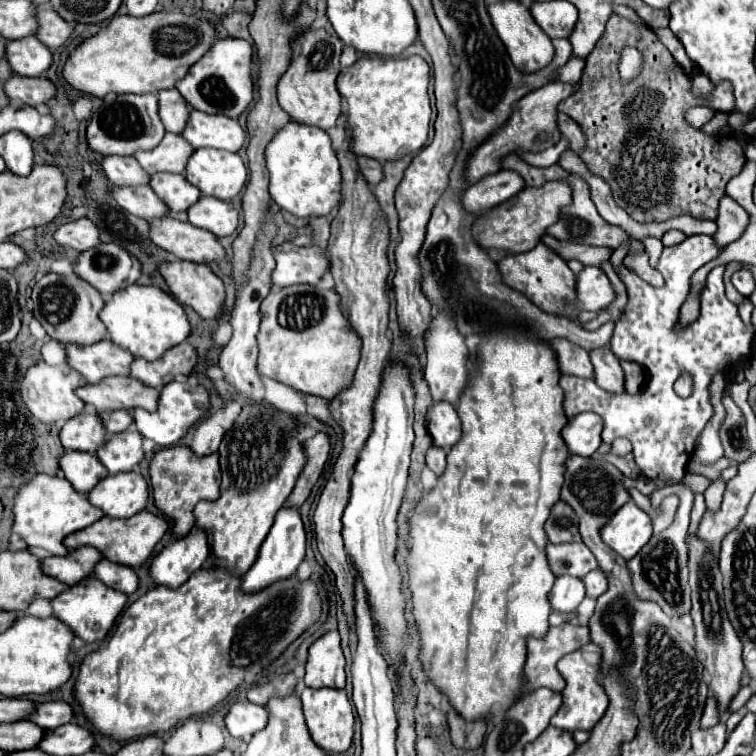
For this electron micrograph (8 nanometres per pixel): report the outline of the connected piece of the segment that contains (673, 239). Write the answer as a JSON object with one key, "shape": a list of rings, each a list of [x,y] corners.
{"shape":[[[671,229],[671,231],[663,233],[661,243],[663,243],[665,247],[669,247],[669,245],[677,245],[677,243],[681,243],[685,237],[687,237],[685,233],[681,233],[681,231],[677,231],[677,229]]]}

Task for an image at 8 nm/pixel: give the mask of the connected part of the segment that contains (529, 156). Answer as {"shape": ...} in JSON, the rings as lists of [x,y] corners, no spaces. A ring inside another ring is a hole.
{"shape":[[[563,139],[555,145],[555,147],[549,147],[547,151],[539,151],[539,153],[529,153],[529,151],[523,151],[523,153],[517,153],[525,163],[529,165],[535,165],[535,167],[549,167],[549,165],[555,165],[559,155],[567,149],[567,143],[563,143]]]}

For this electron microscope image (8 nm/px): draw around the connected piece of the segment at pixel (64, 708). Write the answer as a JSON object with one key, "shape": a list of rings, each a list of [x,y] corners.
{"shape":[[[63,701],[37,703],[33,713],[27,719],[47,731],[47,729],[53,729],[53,727],[69,723],[73,719],[73,709],[71,709],[71,705],[67,705]]]}

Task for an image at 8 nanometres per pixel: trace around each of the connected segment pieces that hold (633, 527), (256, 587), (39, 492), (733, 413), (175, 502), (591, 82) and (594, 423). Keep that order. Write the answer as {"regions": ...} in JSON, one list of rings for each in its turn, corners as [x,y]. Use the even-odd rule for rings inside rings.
{"regions":[[[[629,501],[605,523],[599,535],[607,547],[629,561],[651,539],[651,519],[633,501]]],[[[283,507],[277,517],[275,517],[275,523],[265,539],[265,543],[261,545],[261,551],[259,551],[259,557],[257,561],[253,563],[253,567],[247,571],[247,575],[243,575],[243,583],[241,583],[241,591],[247,593],[247,595],[253,595],[253,593],[259,593],[263,591],[265,587],[269,587],[271,583],[277,583],[277,581],[283,581],[283,579],[289,579],[299,563],[303,561],[305,557],[305,547],[307,547],[307,539],[305,539],[305,529],[303,529],[303,521],[299,517],[299,511],[297,509],[287,509]]],[[[39,473],[19,487],[15,495],[13,515],[15,515],[15,521],[11,531],[19,535],[29,547],[47,549],[51,555],[65,555],[67,549],[63,545],[63,537],[67,537],[69,533],[81,531],[87,525],[93,525],[103,517],[103,511],[93,507],[87,501],[87,495],[77,493],[67,479]]],[[[729,395],[723,397],[723,407],[727,415],[719,427],[719,439],[721,439],[721,445],[725,447],[725,457],[737,463],[743,463],[751,455],[747,449],[745,417]]],[[[173,445],[157,451],[149,463],[151,475],[151,489],[155,507],[173,519],[173,539],[185,537],[193,525],[193,507],[199,501],[215,501],[219,499],[219,485],[221,485],[221,471],[219,471],[219,455],[197,457],[185,445]]],[[[611,15],[603,37],[597,41],[595,49],[587,55],[585,61],[587,63],[581,81],[577,83],[575,91],[563,103],[559,103],[557,109],[569,115],[583,129],[585,147],[581,149],[579,157],[587,163],[589,171],[603,177],[611,185],[615,201],[639,223],[665,221],[679,215],[715,221],[725,185],[729,179],[741,173],[745,155],[733,137],[707,137],[685,123],[685,109],[699,103],[691,95],[689,77],[675,63],[673,55],[659,41],[653,29],[643,23],[637,25],[619,15]],[[623,45],[635,45],[647,57],[647,67],[631,83],[621,83],[617,73],[617,59]]],[[[579,413],[563,427],[561,437],[571,455],[591,457],[601,445],[603,421],[595,413]]]]}

